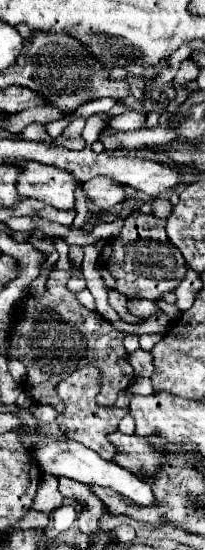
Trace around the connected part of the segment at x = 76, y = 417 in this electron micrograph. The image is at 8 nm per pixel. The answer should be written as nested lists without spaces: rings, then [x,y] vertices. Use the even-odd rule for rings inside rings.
[[[83,366],[83,368],[75,370],[71,376],[67,376],[57,386],[57,394],[65,404],[65,412],[57,416],[57,426],[63,434],[67,434],[67,438],[73,438],[75,442],[81,442],[81,444],[89,446],[91,450],[95,450],[105,460],[113,460],[115,448],[109,444],[107,434],[115,430],[115,422],[119,422],[125,416],[125,410],[99,406],[95,402],[97,386],[95,384],[85,384],[85,380],[101,380],[101,370],[95,368],[95,366]],[[67,382],[71,382],[71,384],[67,384]],[[75,382],[79,382],[79,384],[75,384]]]

